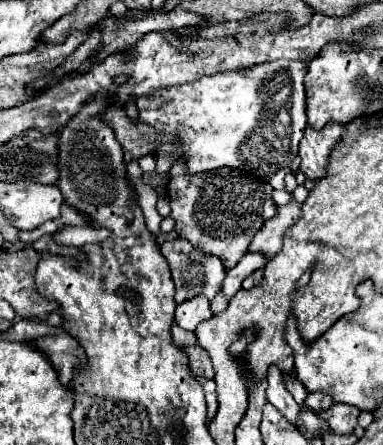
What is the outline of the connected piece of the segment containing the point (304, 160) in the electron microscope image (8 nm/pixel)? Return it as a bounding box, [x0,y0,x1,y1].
[299,124,343,180]

